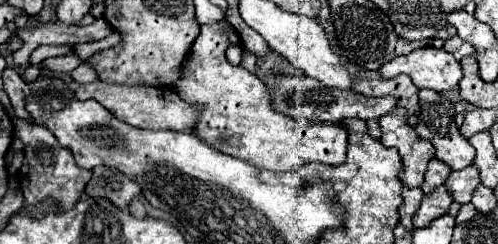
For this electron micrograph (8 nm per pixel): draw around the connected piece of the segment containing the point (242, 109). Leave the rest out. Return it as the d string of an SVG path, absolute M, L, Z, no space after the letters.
M211 22L201 26L201 34L191 48L191 58L183 68L183 76L173 86L183 100L199 104L203 108L195 134L213 148L253 162L259 168L271 168L273 172L295 170L307 162L323 162L339 166L345 160L349 130L339 124L315 124L315 120L293 120L281 116L273 106L269 88L251 72L241 66L231 66L225 58L229 47L227 28L223 22Z

